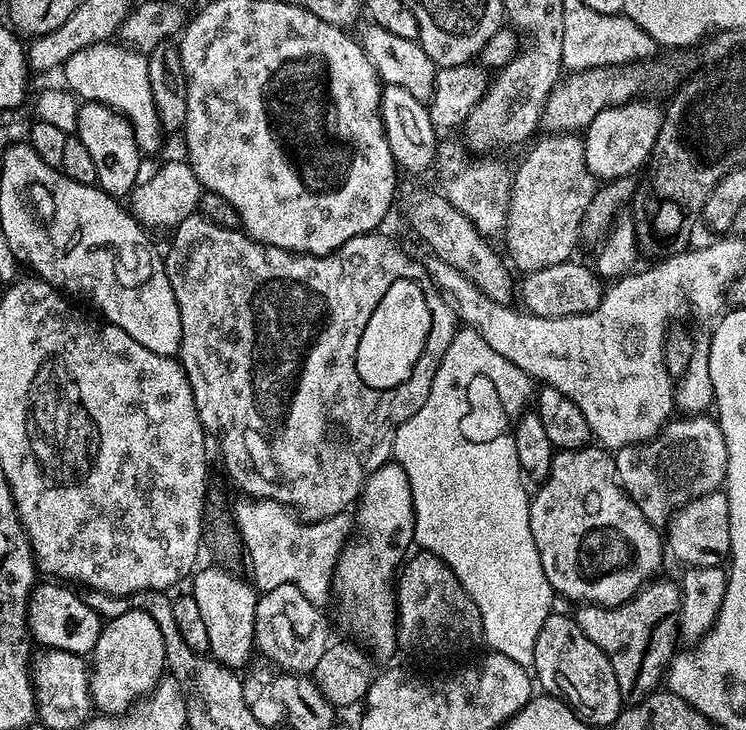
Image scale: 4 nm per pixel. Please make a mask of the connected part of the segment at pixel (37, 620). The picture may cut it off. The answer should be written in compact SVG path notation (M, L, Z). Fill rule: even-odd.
M60 582L48 583L52 584L37 583L28 596L28 630L31 639L35 643L37 640L44 648L57 648L77 654L91 653L102 627L101 616L86 606L79 591Z

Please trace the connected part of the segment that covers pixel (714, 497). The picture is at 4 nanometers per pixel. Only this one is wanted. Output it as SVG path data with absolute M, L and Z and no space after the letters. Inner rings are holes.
M722 490L706 493L686 502L673 511L666 523L666 548L674 559L684 568L719 568L723 563L721 556L730 554L729 504L728 496Z

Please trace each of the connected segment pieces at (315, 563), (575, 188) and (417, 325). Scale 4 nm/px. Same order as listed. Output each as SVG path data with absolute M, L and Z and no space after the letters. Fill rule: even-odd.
M240 498L236 504L236 514L234 512L234 525L240 533L240 541L243 544L242 552L246 560L248 556L248 568L252 571L251 583L260 592L274 590L274 586L293 584L298 586L298 590L302 590L302 594L306 594L306 598L310 598L312 604L323 605L323 600L330 596L332 569L336 567L340 549L344 547L346 537L350 532L350 520L346 517L347 515L341 514L327 516L324 520L301 518L286 504L259 498Z
M544 134L544 137L524 156L524 161L511 173L509 200L502 233L503 251L517 273L537 272L546 266L558 266L573 259L572 251L580 236L580 222L586 206L598 187L596 176L586 166L584 142L576 134Z
M415 279L394 280L385 295L374 306L356 347L358 378L366 386L386 390L396 388L410 378L418 358L424 352L430 328L426 292Z

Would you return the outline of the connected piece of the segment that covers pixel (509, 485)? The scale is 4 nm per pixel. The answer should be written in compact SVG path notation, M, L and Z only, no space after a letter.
M467 326L461 327L457 331L456 337L450 342L446 354L440 359L438 370L432 379L430 394L426 402L422 402L420 409L415 412L408 420L402 421L400 427L395 429L391 437L392 452L395 463L400 464L406 474L410 484L410 494L412 495L412 509L414 510L414 530L412 531L415 543L425 552L433 552L458 578L458 582L470 594L474 606L478 606L478 614L482 618L482 630L484 631L482 640L491 651L498 654L506 654L513 662L518 662L518 666L526 669L532 668L534 662L534 642L538 642L538 630L542 630L542 622L553 611L552 599L554 593L546 574L542 570L542 562L538 558L538 550L534 546L534 534L530 534L530 503L529 489L524 489L525 481L522 479L518 454L514 450L514 438L512 429L514 421L521 412L525 411L527 402L534 392L533 381L519 368L498 354L498 350L492 350L488 343L482 338L482 334L475 332L473 328Z

